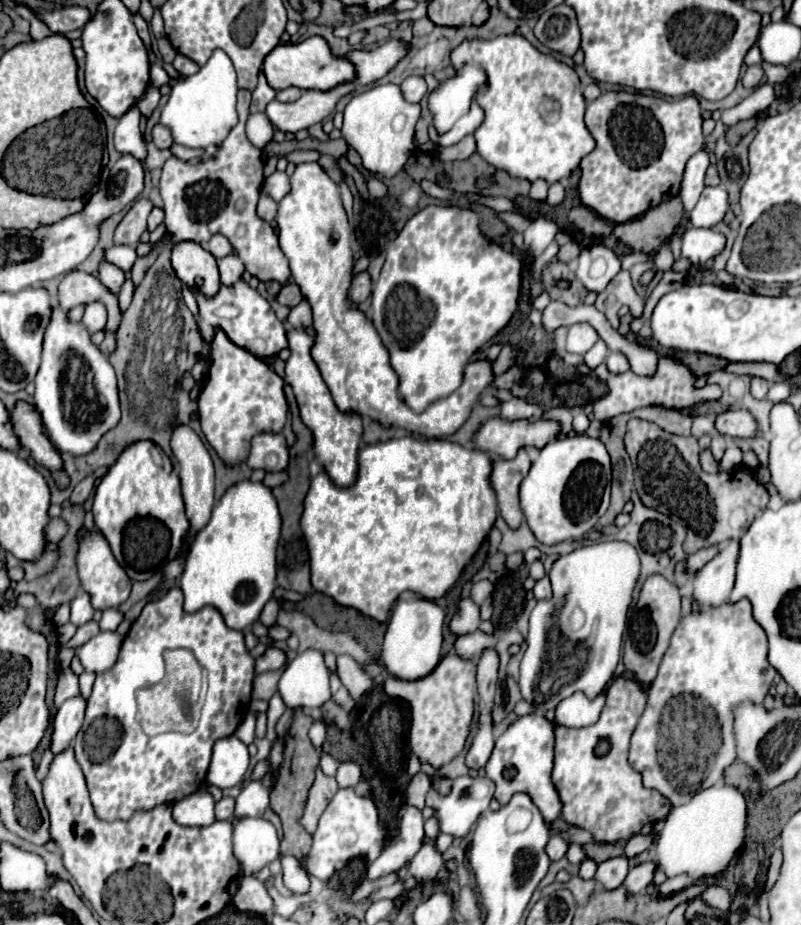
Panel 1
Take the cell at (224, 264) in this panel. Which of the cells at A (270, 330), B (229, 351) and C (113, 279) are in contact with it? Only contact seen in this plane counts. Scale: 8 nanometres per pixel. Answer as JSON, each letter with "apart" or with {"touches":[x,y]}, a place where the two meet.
{"A":{"touches":[231,284]},"B":"apart","C":"apart"}

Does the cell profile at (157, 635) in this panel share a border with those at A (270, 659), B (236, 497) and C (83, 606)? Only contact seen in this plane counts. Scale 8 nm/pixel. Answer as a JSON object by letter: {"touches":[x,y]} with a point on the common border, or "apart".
{"A":{"touches":[254,664]},"B":{"touches":[203,607]},"C":"apart"}

